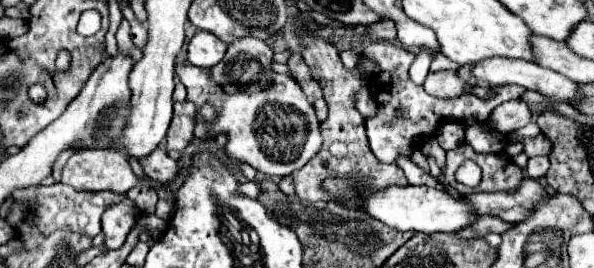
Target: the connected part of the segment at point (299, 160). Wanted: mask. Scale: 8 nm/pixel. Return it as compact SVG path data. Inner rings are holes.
M183 61L175 67L175 71L187 89L187 99L193 101L197 109L201 107L201 103L209 101L217 111L217 121L211 127L211 131L205 131L205 127L201 125L201 117L197 113L195 137L205 139L207 135L215 137L219 133L227 133L229 135L229 141L227 141L229 157L241 159L261 173L285 177L301 169L321 149L323 139L321 139L321 127L315 115L315 109L305 99L301 85L291 75L275 75L273 87L263 93L227 95L221 91L217 83L209 79L207 69L199 69Z

